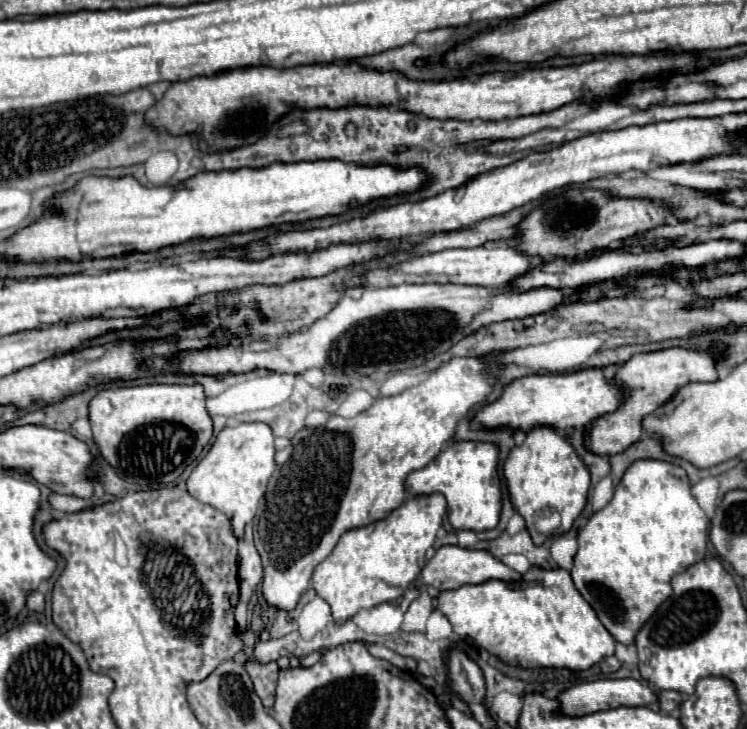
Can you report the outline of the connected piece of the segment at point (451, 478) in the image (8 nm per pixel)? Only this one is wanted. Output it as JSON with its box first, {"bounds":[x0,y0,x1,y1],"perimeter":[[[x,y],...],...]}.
{"bounds":[408,442,500,534],"perimeter":[[[450,442],[424,470],[416,470],[408,474],[408,494],[420,496],[420,494],[444,494],[448,502],[448,522],[452,530],[458,534],[462,530],[482,532],[492,530],[498,524],[500,518],[500,478],[498,478],[498,448],[490,442]]]}

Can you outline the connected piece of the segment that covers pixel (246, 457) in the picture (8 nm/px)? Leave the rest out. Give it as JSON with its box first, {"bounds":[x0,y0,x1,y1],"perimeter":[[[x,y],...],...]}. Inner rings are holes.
{"bounds":[186,424,276,540],"perimeter":[[[236,424],[226,426],[212,444],[210,452],[198,462],[186,480],[188,492],[212,508],[224,512],[234,528],[234,536],[240,540],[244,536],[246,524],[252,522],[256,514],[258,500],[262,498],[266,484],[276,470],[274,464],[274,436],[266,424]]]}

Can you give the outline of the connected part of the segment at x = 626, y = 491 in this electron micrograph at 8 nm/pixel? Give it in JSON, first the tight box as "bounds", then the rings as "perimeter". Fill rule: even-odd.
{"bounds":[572,460,708,644],"perimeter":[[[638,460],[622,476],[612,500],[578,534],[572,580],[616,642],[634,644],[640,626],[672,594],[670,580],[700,562],[708,544],[708,518],[690,492],[680,466]]]}

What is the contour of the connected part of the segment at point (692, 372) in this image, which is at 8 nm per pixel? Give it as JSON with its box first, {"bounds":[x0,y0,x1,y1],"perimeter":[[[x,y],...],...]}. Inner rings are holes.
{"bounds":[586,348,720,456],"perimeter":[[[668,348],[648,354],[634,354],[628,362],[620,366],[616,372],[616,382],[626,390],[628,398],[612,412],[596,418],[588,432],[586,432],[586,448],[598,456],[614,456],[626,450],[630,444],[640,440],[642,434],[642,418],[652,414],[658,406],[662,406],[666,400],[670,400],[684,384],[690,382],[714,382],[718,378],[716,374],[716,358],[720,356],[720,350],[708,350],[708,352],[692,352],[684,348]]]}

